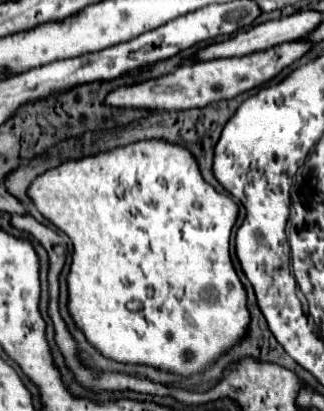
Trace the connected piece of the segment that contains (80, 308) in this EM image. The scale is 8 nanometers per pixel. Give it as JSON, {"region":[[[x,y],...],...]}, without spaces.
{"region":[[[143,140],[143,142],[127,144],[127,146],[109,150],[109,152],[101,152],[101,154],[85,158],[85,160],[65,162],[63,166],[57,166],[57,168],[41,174],[31,184],[29,196],[31,196],[33,204],[37,206],[37,210],[47,220],[51,220],[57,228],[61,228],[73,242],[73,264],[71,264],[71,270],[67,276],[69,310],[71,310],[77,326],[85,332],[89,342],[97,350],[101,350],[103,356],[113,358],[117,362],[125,362],[125,364],[149,364],[149,366],[163,368],[167,372],[189,376],[189,374],[197,374],[203,368],[207,368],[221,352],[225,352],[229,346],[237,344],[239,338],[243,336],[243,332],[247,330],[249,312],[247,312],[247,304],[245,304],[245,290],[243,290],[243,284],[239,282],[239,278],[233,270],[231,258],[229,258],[229,236],[231,236],[231,228],[235,224],[239,206],[233,202],[231,196],[219,194],[209,184],[203,182],[197,162],[193,160],[193,156],[189,156],[189,152],[185,152],[185,148],[181,148],[177,144],[169,144],[165,140]]]}

